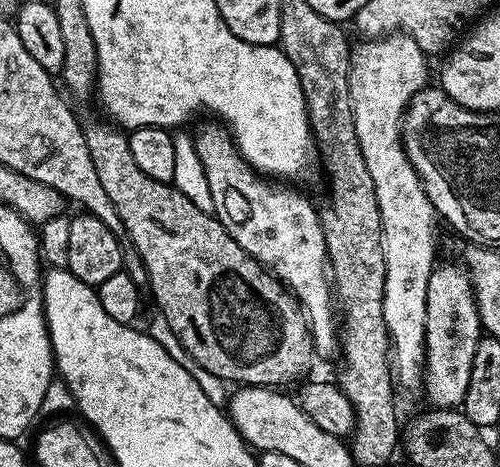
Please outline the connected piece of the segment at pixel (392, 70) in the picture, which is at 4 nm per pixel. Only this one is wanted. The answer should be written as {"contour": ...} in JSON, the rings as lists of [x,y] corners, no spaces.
{"contour":[[[394,33],[385,35],[381,39],[371,39],[361,41],[352,48],[349,57],[349,96],[351,97],[351,109],[353,110],[353,124],[355,125],[355,137],[359,137],[359,149],[363,153],[363,161],[367,165],[367,173],[371,173],[371,181],[375,185],[375,201],[379,205],[379,217],[381,218],[381,248],[383,249],[383,259],[385,261],[385,293],[383,315],[385,324],[389,330],[389,341],[391,344],[391,366],[395,372],[395,379],[398,384],[405,387],[420,388],[423,383],[423,368],[425,365],[425,326],[427,325],[427,281],[431,277],[433,268],[438,262],[437,256],[437,223],[439,216],[437,210],[431,205],[431,201],[425,192],[425,184],[417,176],[417,170],[411,165],[411,161],[405,152],[405,146],[401,144],[401,121],[405,117],[405,111],[409,107],[410,101],[420,92],[425,90],[429,75],[429,67],[425,64],[426,52],[419,49],[419,45],[411,36],[404,33]]]}

